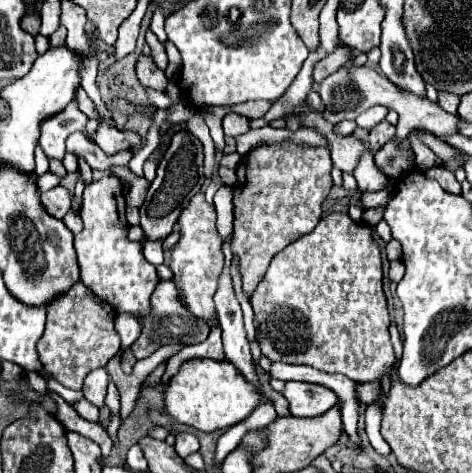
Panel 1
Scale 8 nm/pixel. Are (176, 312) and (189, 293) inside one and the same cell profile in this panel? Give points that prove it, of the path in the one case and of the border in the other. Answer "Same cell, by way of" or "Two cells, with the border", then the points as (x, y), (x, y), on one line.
Two cells, with the border (172, 280), (175, 288), (178, 288), (179, 300), (184, 304), (184, 307), (192, 315), (202, 318), (208, 324), (208, 327), (211, 328)

